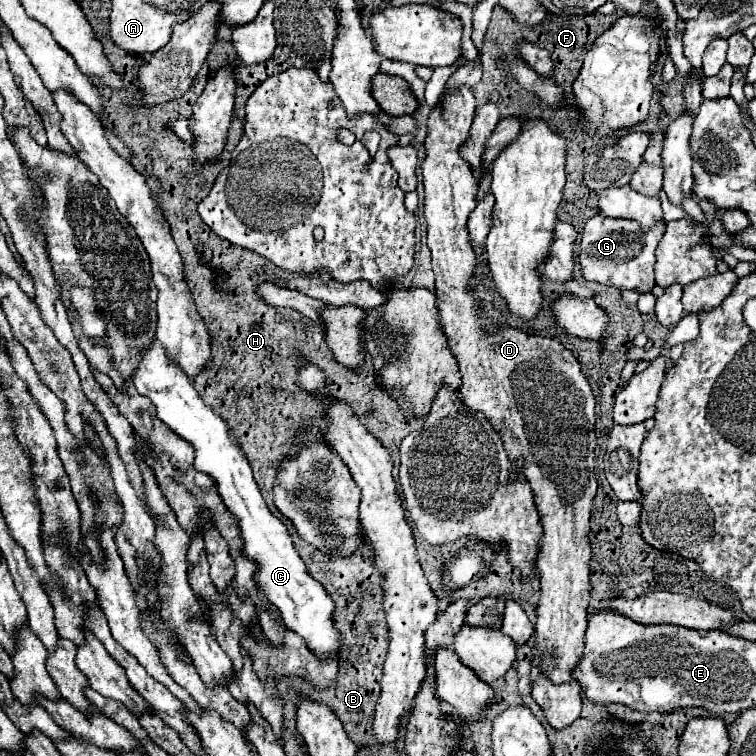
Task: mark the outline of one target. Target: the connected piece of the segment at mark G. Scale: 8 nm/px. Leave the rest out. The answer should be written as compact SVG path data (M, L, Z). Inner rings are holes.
M602 214L590 218L582 230L580 238L580 254L578 262L582 266L582 274L586 280L612 284L620 290L636 288L640 292L650 292L654 288L654 250L660 242L664 230L648 230L644 232L638 224L628 220L614 220Z

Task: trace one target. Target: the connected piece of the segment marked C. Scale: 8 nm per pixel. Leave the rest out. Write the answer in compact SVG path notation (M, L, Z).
M156 340L146 348L142 362L134 370L132 382L140 394L152 400L158 418L170 430L174 430L178 436L182 436L194 446L196 450L194 468L206 472L216 480L218 492L226 508L240 522L244 538L244 554L258 562L258 572L254 578L260 590L268 596L268 600L274 606L278 606L282 618L286 620L286 626L306 640L308 648L314 652L314 656L318 656L320 664L328 664L334 660L338 668L342 668L344 666L344 660L340 658L342 634L334 624L336 604L328 596L326 588L322 588L322 584L306 572L306 562L302 562L302 558L298 556L286 524L280 518L276 518L266 506L260 488L252 476L248 460L228 438L226 422L216 412L206 408L192 380L174 362L170 362L166 350Z

